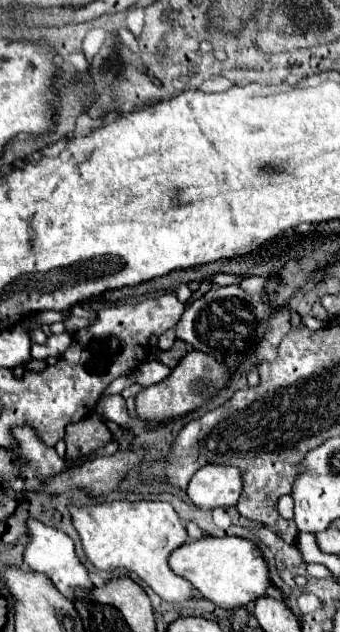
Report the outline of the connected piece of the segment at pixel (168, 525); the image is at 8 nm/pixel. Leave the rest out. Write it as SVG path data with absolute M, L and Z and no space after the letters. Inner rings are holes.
M113 501L89 507L69 507L73 525L81 535L87 559L99 571L125 569L139 575L163 601L185 603L197 595L195 587L169 567L169 555L189 541L175 509L165 501Z

